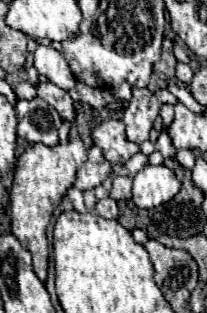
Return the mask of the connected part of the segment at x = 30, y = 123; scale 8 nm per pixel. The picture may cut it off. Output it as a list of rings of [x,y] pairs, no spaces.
[[[36,97],[32,101],[18,101],[18,137],[26,143],[42,143],[54,147],[58,143],[58,127],[62,125],[60,115],[54,107]]]

